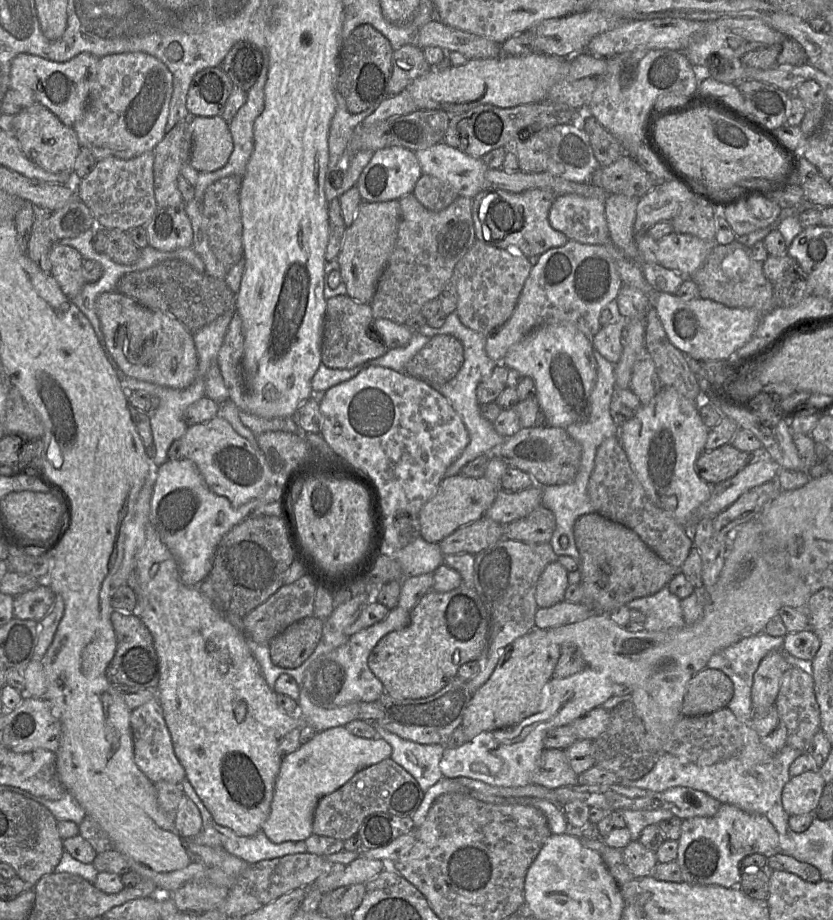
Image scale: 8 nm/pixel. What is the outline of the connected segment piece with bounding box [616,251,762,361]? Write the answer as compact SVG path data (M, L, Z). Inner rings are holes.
M621 251L616 268L624 285L635 287L648 297L650 307L655 307L670 342L684 355L696 360L727 361L751 339L762 317L753 309L730 308L702 298L682 301L674 294L659 292L645 280L640 265Z

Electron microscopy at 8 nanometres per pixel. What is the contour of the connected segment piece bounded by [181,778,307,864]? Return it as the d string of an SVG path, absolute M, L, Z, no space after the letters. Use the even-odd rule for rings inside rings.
M187 778L181 781L181 787L184 794L198 808L203 821L203 828L211 827L217 831L220 835L221 847L243 861L254 864L262 860L271 860L285 855L306 852L304 841L286 841L274 844L262 831L253 836L236 835L232 830L219 826L213 821L211 814L199 799Z

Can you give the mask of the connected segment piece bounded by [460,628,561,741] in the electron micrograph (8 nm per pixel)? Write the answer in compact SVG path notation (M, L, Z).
M534 628L508 645L488 681L472 695L463 715L460 727L466 740L483 732L514 726L535 714L540 706L542 689L553 678L560 656L560 645L548 637L545 629Z

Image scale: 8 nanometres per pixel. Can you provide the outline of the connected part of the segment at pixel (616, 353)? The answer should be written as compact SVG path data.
M617 320L600 328L592 338L593 348L612 364L616 364L623 350L623 336L627 320Z

